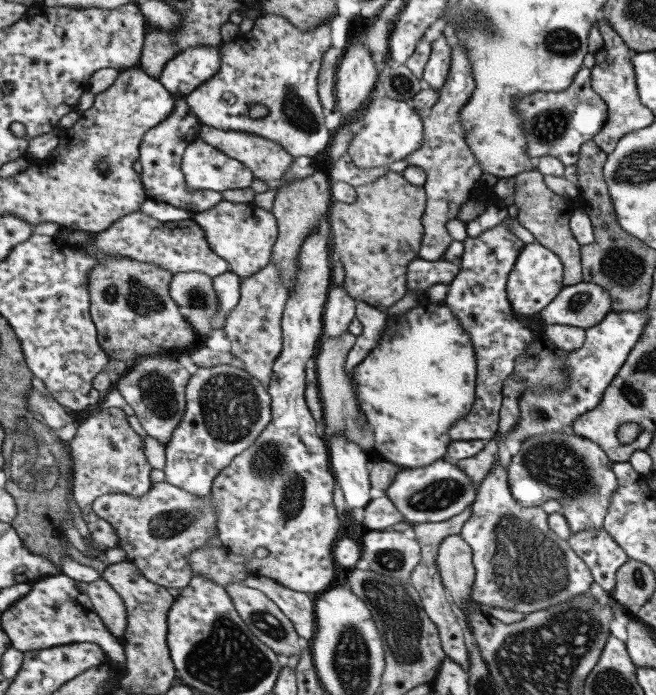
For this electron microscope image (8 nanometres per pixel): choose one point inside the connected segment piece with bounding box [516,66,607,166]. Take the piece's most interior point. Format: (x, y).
(556, 124)

